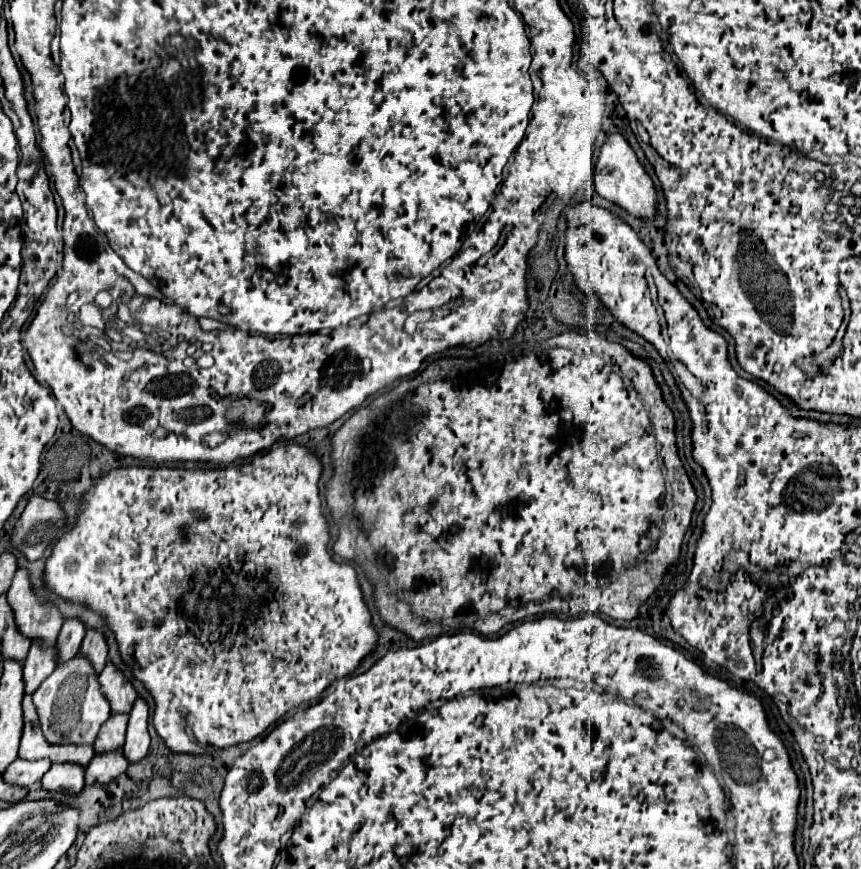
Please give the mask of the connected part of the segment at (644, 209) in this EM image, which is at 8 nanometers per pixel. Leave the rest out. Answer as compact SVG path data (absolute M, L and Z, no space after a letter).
M612 134L604 142L598 164L596 164L596 172L594 172L594 186L596 186L596 192L604 200L616 204L618 208L626 210L634 218L640 218L640 220L648 222L648 220L652 220L656 216L656 210L658 210L656 202L658 200L656 200L654 182L646 174L646 170L642 168L642 164L638 162L634 150L630 148L630 144L624 140L622 134Z

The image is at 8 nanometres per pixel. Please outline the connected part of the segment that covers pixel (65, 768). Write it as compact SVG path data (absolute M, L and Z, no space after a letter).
M52 764L40 784L46 792L68 792L76 796L84 788L84 768L76 768L76 764Z

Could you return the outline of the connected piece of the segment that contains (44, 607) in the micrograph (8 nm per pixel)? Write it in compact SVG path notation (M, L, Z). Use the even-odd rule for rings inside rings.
M20 568L12 580L10 590L6 592L8 604L14 614L16 630L28 640L40 642L40 648L50 648L58 640L62 628L62 616L56 606L44 604L36 598L30 588L28 570Z

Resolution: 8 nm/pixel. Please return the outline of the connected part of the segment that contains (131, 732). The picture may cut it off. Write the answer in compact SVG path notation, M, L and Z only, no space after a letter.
M138 698L128 720L128 730L126 730L126 742L124 742L124 758L128 764L140 762L148 754L150 746L150 736L148 736L148 704Z

